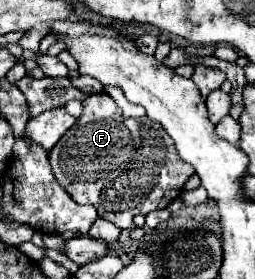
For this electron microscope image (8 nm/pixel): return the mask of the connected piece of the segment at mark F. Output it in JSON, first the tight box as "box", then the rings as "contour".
{"box":[17,76,195,230],"contour":[[[25,76],[17,82],[17,88],[25,94],[29,106],[37,106],[37,104],[43,106],[45,104],[45,90],[49,90],[47,92],[47,106],[49,106],[49,96],[57,96],[57,98],[61,96],[61,98],[65,98],[65,102],[71,100],[71,98],[83,100],[83,106],[85,106],[83,116],[79,118],[79,122],[73,124],[73,128],[67,130],[67,134],[51,150],[51,168],[53,168],[53,174],[55,174],[57,182],[67,190],[67,194],[77,204],[95,206],[101,218],[113,222],[121,230],[131,228],[133,218],[137,214],[149,214],[149,212],[167,208],[169,202],[175,200],[183,192],[185,182],[195,172],[189,164],[185,164],[177,156],[173,140],[165,134],[161,124],[151,122],[147,116],[145,118],[123,120],[123,114],[121,114],[119,106],[115,104],[115,100],[109,94],[85,96],[77,88],[71,86],[69,78],[41,78],[41,80],[37,80],[37,78]]]}

